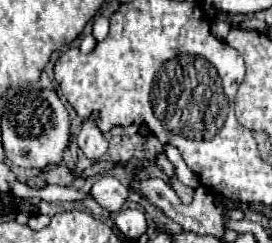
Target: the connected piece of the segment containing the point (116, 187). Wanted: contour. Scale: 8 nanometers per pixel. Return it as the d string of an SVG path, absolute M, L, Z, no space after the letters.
M100 176L90 192L102 208L106 208L108 212L114 214L114 212L120 212L120 208L124 206L124 202L130 194L130 188L124 186L122 182L118 182L114 176Z

